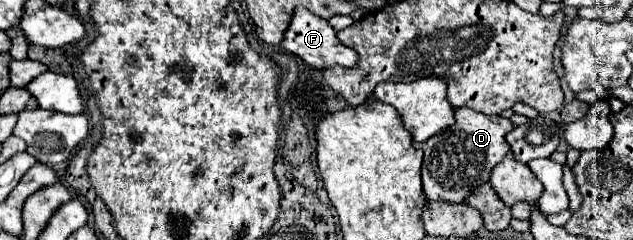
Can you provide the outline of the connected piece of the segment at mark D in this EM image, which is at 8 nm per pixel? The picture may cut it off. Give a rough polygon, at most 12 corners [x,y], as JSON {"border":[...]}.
{"border":[[455,109],[423,149],[423,193],[461,203],[507,155],[511,119]]}

